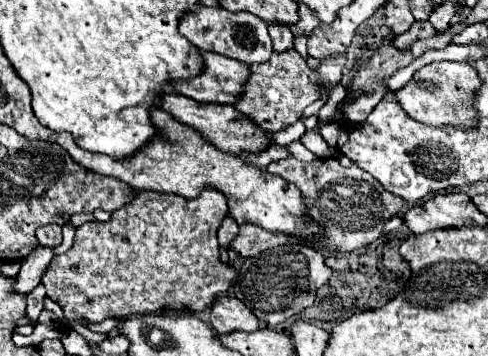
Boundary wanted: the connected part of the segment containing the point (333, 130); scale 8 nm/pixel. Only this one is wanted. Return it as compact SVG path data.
M337 123L319 124L320 132L329 146L335 147L341 133L341 127Z

